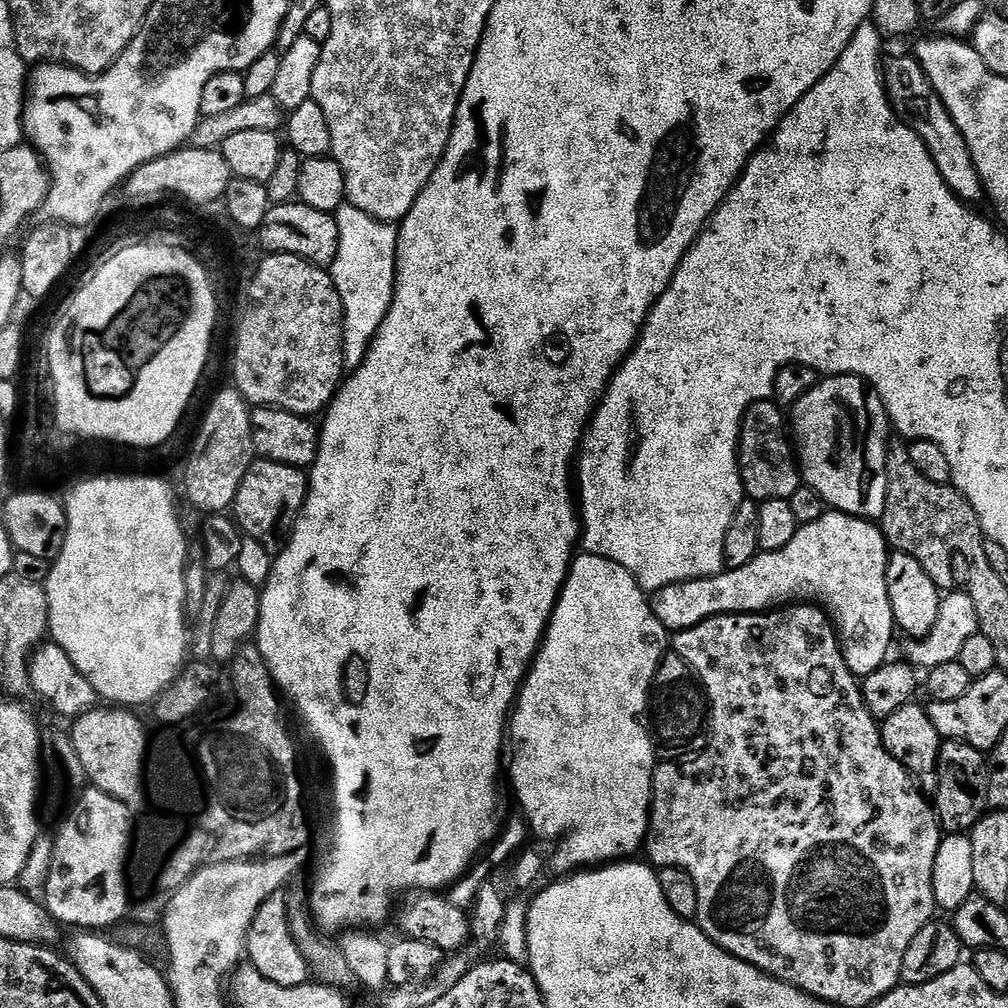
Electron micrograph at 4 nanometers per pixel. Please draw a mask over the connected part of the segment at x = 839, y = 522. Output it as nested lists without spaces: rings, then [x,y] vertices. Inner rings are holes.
[[[828,510],[818,522],[799,525],[786,546],[773,552],[759,551],[741,568],[660,588],[650,603],[658,622],[672,634],[685,632],[712,616],[763,614],[797,604],[819,606],[827,611],[836,630],[845,669],[863,678],[889,659],[892,635],[898,632],[886,590],[889,555],[890,545],[879,523]]]

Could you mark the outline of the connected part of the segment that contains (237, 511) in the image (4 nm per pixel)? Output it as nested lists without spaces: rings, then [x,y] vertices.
[[[263,458],[253,459],[230,507],[241,533],[258,542],[265,551],[279,554],[292,535],[292,527],[304,508],[308,497],[308,478],[307,471],[294,466]]]

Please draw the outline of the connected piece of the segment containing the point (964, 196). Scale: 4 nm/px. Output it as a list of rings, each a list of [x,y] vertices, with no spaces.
[[[912,54],[892,57],[889,55],[883,61],[882,67],[884,90],[893,112],[920,135],[952,193],[965,204],[976,206],[980,199],[985,199],[984,183],[981,182],[974,166],[974,158],[970,154],[970,146],[966,146],[966,138],[962,138],[954,118],[950,116],[942,98],[934,90],[924,67]]]

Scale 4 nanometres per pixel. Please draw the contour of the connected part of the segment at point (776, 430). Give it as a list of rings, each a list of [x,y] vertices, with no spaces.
[[[769,398],[754,402],[744,412],[744,421],[740,423],[740,477],[744,483],[744,494],[749,500],[763,502],[766,500],[789,500],[802,486],[802,473],[798,463],[798,452],[790,439],[790,424],[786,419],[785,409]]]

